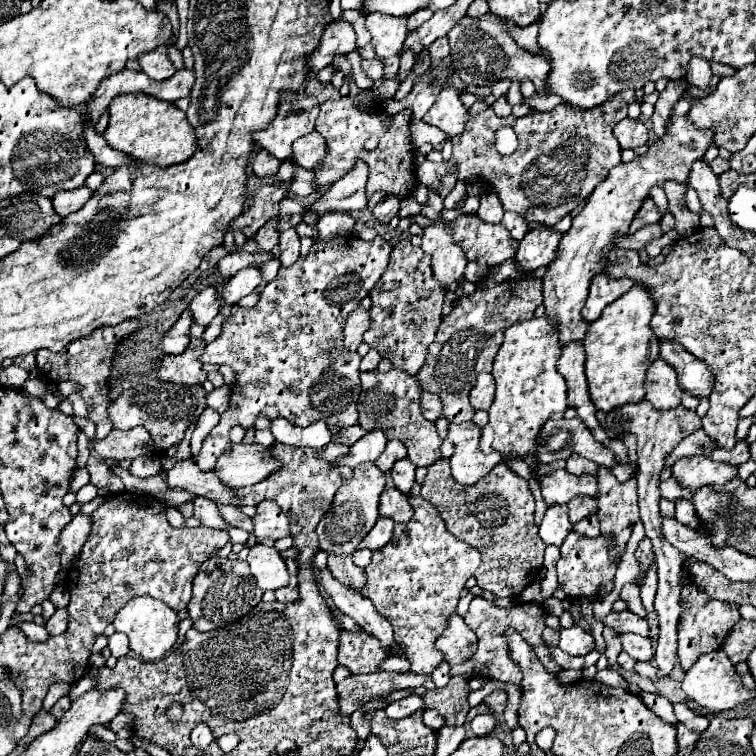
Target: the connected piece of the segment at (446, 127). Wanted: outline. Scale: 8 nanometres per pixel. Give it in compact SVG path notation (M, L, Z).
M445 88L437 96L437 102L423 116L423 122L431 124L431 126L437 126L449 138L453 138L453 136L459 136L465 130L467 118L469 118L469 112L461 104L459 92L453 90L453 88Z

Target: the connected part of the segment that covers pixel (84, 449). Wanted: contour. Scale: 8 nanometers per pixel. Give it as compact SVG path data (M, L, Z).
M79 432L79 456L77 456L77 466L75 466L75 470L85 468L87 458L89 458L89 438L85 436L85 432Z

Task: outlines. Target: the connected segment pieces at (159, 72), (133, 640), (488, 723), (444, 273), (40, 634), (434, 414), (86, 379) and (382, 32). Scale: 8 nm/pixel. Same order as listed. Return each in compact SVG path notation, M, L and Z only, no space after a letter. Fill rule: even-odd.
M165 46L155 48L153 52L147 52L137 58L141 70L151 78L151 80L167 80L171 74L175 74L175 66L167 56Z
M137 596L131 598L117 614L113 620L113 626L117 632L123 632L129 636L129 648L131 652L145 660L145 662L155 662L163 658L177 642L177 612L165 606L161 600L153 596Z
M479 714L479 716L475 716L475 718L469 722L469 728L471 728L471 732L473 732L475 736L487 736L487 734L493 732L495 724L497 724L497 722L495 722L493 714Z
M429 224L423 232L421 248L427 254L431 254L433 276L443 288L447 288L451 282L463 278L467 258L463 256L459 246L453 244L447 224L445 226Z
M23 622L23 624L17 624L17 626L25 632L25 636L27 636L31 642L43 642L43 640L49 638L47 630L45 630L43 626L33 624L33 622Z
M423 392L421 396L421 412L427 420L437 420L441 414L443 414L443 406L441 406L441 400L435 396L435 394L429 394L429 392Z
M127 320L123 324L117 326L103 326L97 328L91 336L85 336L83 340L73 340L71 344L67 344L67 348L63 348L63 352L49 352L49 350L39 350L37 352L37 366L43 372L43 376L53 383L56 379L73 380L81 386L79 394L83 396L89 412L87 412L87 420L91 420L97 428L95 432L95 440L105 438L109 434L109 430L113 428L111 420L107 418L107 404L109 404L109 396L107 396L107 380L109 380L109 368L111 368L111 358L117 346L117 340L129 336L131 332L135 332L139 328L137 320Z
M379 12L367 16L367 30L371 32L371 44L375 48L375 54L381 60L397 56L409 32L405 16L387 16Z

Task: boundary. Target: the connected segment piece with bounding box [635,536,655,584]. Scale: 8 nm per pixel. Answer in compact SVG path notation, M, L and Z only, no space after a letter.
M647 536L639 542L635 556L637 556L637 560L639 560L641 568L643 568L641 576L637 578L637 584L641 584L641 580L643 580L643 576L645 576L645 570L647 570L647 568L649 568L649 564L655 560L655 556L653 556L653 548L651 548L651 540L649 540Z

